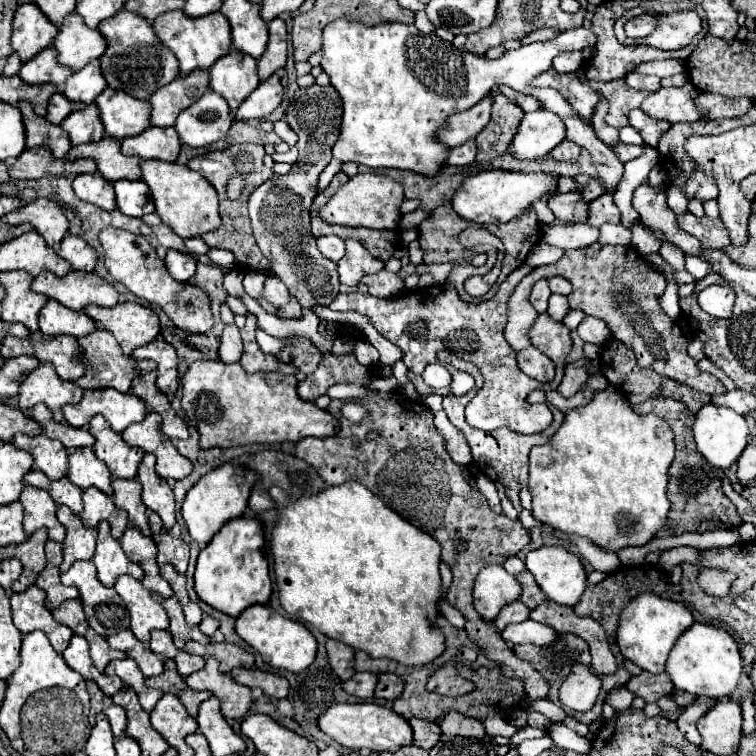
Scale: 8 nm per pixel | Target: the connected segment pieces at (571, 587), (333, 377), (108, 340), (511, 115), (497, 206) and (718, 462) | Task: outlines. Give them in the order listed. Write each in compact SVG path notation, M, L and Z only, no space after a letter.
M542 546L526 554L526 568L548 600L564 606L576 606L586 590L586 572L580 560L552 546Z
M322 356L320 366L314 374L308 374L302 382L298 382L298 396L302 400L316 400L326 394L326 390L334 384L354 382L364 384L368 376L376 376L376 368L364 368L356 362L356 356Z
M96 330L84 338L78 340L80 354L76 356L78 362L84 366L84 376L74 380L82 390L102 390L102 388L114 388L118 392L128 392L132 378L140 374L140 362L124 356L116 338L108 330Z
M502 92L492 94L492 118L488 126L476 136L478 156L482 154L488 162L508 150L512 136L522 120L524 112L520 106L510 102Z
M486 170L474 176L464 178L464 182L454 192L450 204L460 218L466 218L476 224L496 224L508 222L524 208L530 208L536 198L542 198L556 186L556 176L552 174L524 174L524 172L508 172L508 170Z
M706 404L698 414L696 414L696 422L694 422L694 440L698 446L698 452L716 468L730 468L734 462L738 462L740 454L744 452L744 448L748 446L750 440L750 432L746 426L744 416L736 414L730 408L720 408L714 404Z

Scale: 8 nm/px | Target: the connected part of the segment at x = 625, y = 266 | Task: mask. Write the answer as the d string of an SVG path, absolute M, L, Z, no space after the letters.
M596 242L586 248L566 250L556 264L534 268L528 276L524 276L508 300L508 324L504 330L508 344L516 352L522 352L530 346L528 330L532 328L539 315L528 300L530 290L538 280L550 276L562 276L570 280L572 284L572 294L568 296L570 308L576 310L580 308L584 314L606 320L608 328L612 330L612 336L620 340L624 346L632 348L642 368L654 370L660 376L672 378L694 390L706 392L708 396L726 392L726 388L716 378L698 372L696 360L690 358L686 352L688 340L684 338L680 326L674 320L670 320L660 308L660 296L664 294L666 278L660 272L656 272L646 260L642 260L632 246L612 246Z

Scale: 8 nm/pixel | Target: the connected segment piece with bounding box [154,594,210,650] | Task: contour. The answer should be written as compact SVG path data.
M154 594L154 598L160 602L160 606L166 610L166 614L168 614L168 618L170 618L170 634L172 634L172 638L174 638L176 648L182 650L188 640L196 640L196 642L200 642L200 644L208 644L208 642L210 642L210 638L208 638L206 634L202 634L200 628L188 628L188 626L186 626L186 622L184 622L184 612L182 612L182 608L180 608L180 604L178 604L176 598L168 598L168 600L166 600L166 598L158 596L158 594Z

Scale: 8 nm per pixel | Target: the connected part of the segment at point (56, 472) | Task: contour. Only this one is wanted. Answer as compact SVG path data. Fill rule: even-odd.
M16 434L12 444L16 448L30 452L34 456L34 468L44 472L50 480L58 480L64 476L66 464L68 464L68 460L66 460L68 452L60 440L52 440L44 434L40 434L40 436Z

